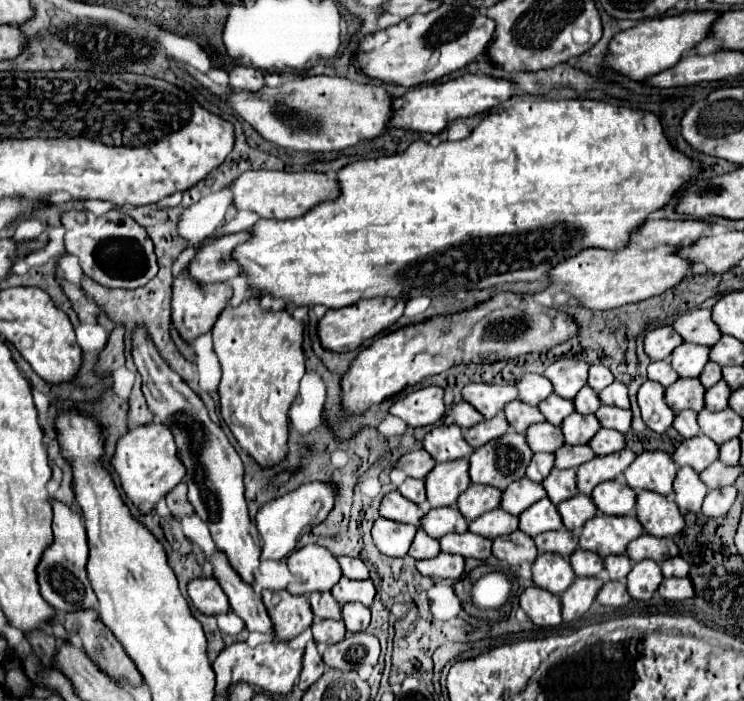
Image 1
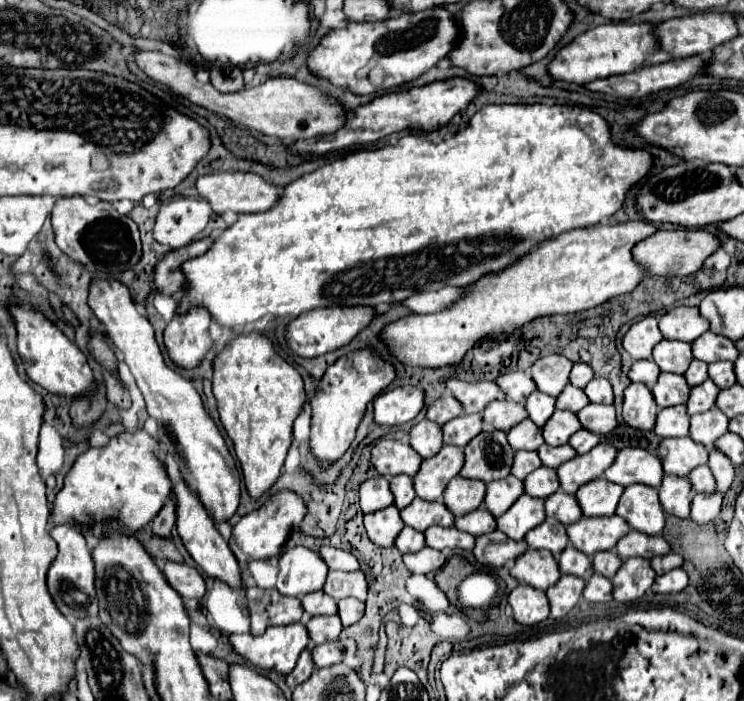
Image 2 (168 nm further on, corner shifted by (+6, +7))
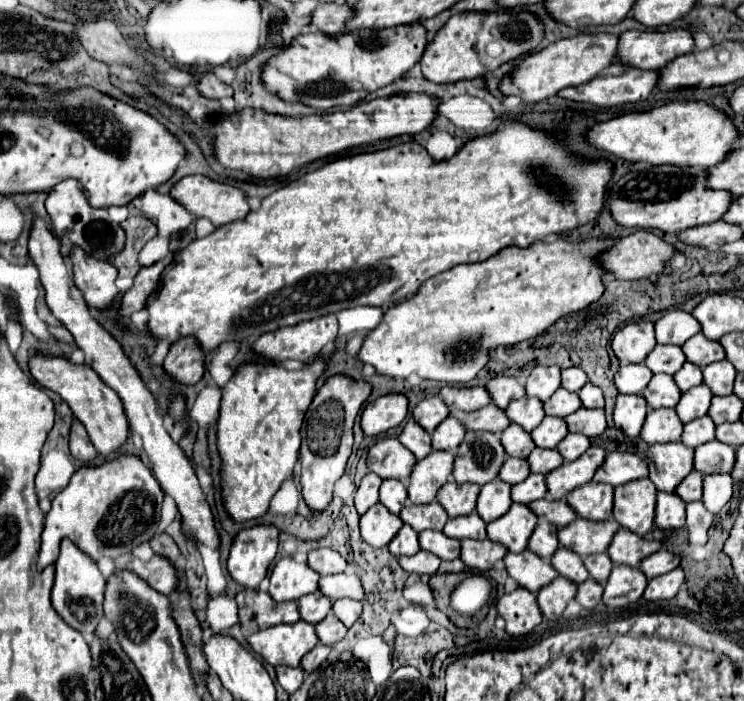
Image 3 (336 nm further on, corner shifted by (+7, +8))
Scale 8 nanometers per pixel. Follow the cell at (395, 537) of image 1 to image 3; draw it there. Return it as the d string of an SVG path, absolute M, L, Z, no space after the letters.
M383 504L371 506L363 516L361 516L361 536L367 544L381 548L387 546L393 536L401 530L403 522L399 520L397 514L389 512Z

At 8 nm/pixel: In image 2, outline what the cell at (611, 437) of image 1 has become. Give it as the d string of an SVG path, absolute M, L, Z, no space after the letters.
M580 429L578 433L574 433L574 437L570 437L570 441L568 441L568 445L570 445L578 455L590 451L590 449L596 447L598 443L600 443L600 437L594 435L594 433L590 433L590 431L586 431L586 429Z

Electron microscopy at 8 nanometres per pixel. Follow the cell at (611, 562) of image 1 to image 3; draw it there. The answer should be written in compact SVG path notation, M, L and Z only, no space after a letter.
M605 552L603 554L593 554L593 556L585 558L585 568L589 570L593 580L597 580L599 584L605 584L607 578L609 578L609 572L613 568L613 562L609 560L609 556Z

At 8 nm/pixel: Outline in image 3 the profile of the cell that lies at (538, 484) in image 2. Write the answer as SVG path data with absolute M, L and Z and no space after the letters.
M531 474L527 480L511 488L511 498L513 502L519 502L519 504L531 504L533 500L539 500L545 496L547 496L547 484L545 484L545 476L541 474Z

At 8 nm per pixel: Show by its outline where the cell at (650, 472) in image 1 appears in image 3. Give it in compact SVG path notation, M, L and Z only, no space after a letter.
M611 452L607 454L603 466L595 472L593 480L605 482L611 486L621 486L625 482L647 478L647 476L649 476L647 460L631 452Z

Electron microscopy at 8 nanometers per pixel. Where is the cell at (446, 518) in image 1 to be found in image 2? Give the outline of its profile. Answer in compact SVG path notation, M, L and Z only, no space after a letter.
M414 499L408 507L400 511L400 517L406 525L414 527L416 531L426 531L432 525L442 525L442 527L452 527L454 525L454 515L446 509L442 501L422 501Z

